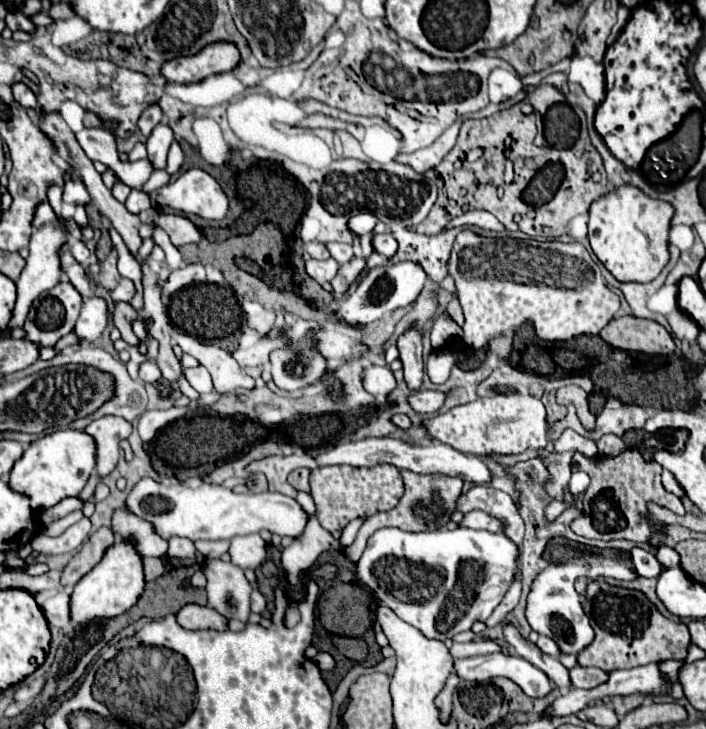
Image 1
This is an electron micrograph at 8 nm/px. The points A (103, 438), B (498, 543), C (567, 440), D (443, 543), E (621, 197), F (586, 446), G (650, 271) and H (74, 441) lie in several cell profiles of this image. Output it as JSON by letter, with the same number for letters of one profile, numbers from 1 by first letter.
{"A":1,"B":2,"C":3,"D":2,"E":4,"F":3,"G":4,"H":5}

